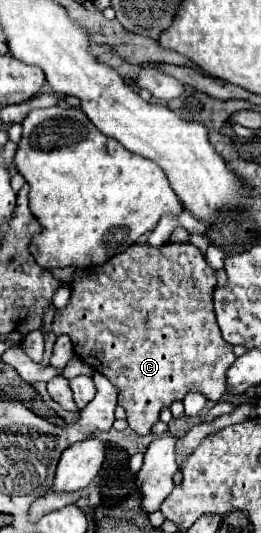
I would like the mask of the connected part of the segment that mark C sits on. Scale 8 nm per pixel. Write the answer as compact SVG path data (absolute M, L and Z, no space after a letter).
M169 242L163 246L135 244L105 264L75 268L69 304L55 312L53 332L57 336L67 334L75 354L119 386L119 404L127 412L129 426L137 434L149 434L151 426L159 420L159 412L183 400L191 390L205 394L211 402L219 402L225 394L225 372L235 362L235 354L233 346L223 340L211 312L215 288L215 272L197 246L187 242Z

